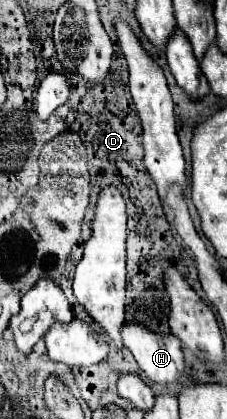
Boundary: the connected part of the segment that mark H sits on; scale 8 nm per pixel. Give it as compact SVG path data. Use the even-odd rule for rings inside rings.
M124 321L124 327L122 327L122 341L124 341L124 347L128 347L136 359L136 363L140 365L142 373L156 381L158 385L168 385L172 387L182 375L184 375L184 355L182 355L182 347L180 347L180 341L168 333L168 335L158 335L154 331L150 331L148 327L136 323L136 321Z

